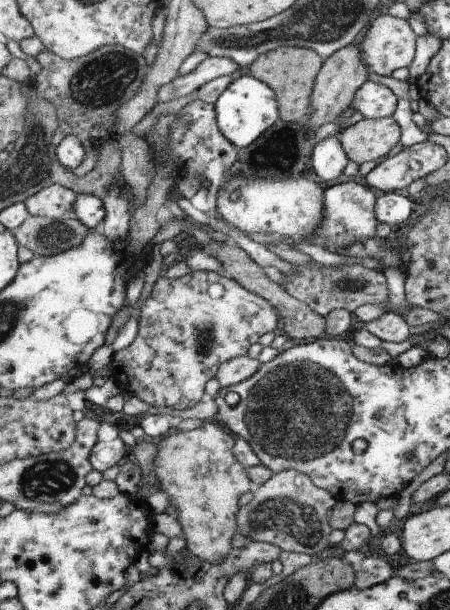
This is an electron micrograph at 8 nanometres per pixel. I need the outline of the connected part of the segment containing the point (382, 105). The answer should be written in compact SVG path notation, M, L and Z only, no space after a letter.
M368 81L355 94L355 99L351 105L353 110L349 113L355 115L356 118L381 119L391 117L396 112L396 104L399 100L388 86Z

